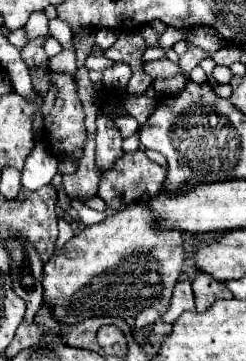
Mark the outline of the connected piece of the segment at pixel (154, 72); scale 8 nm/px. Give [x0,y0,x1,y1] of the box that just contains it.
[144,57,180,79]

